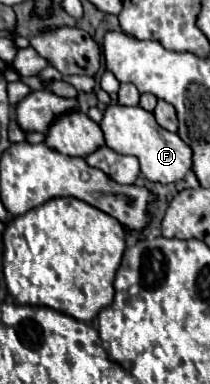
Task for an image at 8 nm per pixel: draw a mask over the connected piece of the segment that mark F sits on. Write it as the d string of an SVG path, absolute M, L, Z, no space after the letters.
M109 105L99 123L103 131L105 145L121 155L133 155L139 159L141 175L149 181L157 183L175 183L191 171L191 149L179 139L177 133L171 133L155 121L153 113L143 107L125 107L125 105Z

